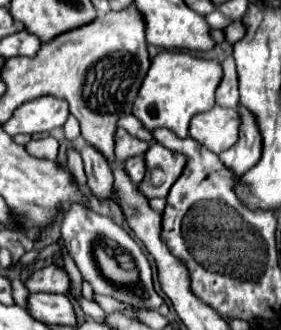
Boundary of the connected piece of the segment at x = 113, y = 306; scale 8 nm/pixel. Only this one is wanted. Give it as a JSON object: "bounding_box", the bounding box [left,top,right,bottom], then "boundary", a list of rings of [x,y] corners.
{"bounding_box":[94,295,128,313],"boundary":[[[96,295],[94,297],[96,303],[106,311],[106,313],[112,313],[112,311],[120,311],[120,309],[128,309],[126,305],[120,305],[118,301],[112,301],[112,297],[104,297],[104,295]]]}

